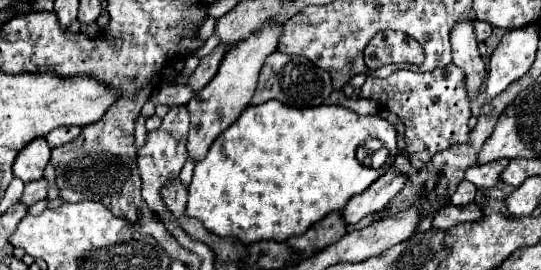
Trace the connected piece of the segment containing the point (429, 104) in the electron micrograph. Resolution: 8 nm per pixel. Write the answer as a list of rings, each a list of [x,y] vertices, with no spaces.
[[[454,63],[430,73],[414,73],[400,69],[386,79],[366,77],[360,97],[374,99],[380,107],[392,107],[388,111],[396,113],[406,125],[406,149],[410,163],[420,169],[424,167],[438,151],[444,151],[456,143],[468,141],[468,119],[470,119],[470,101],[464,91],[464,71]]]

